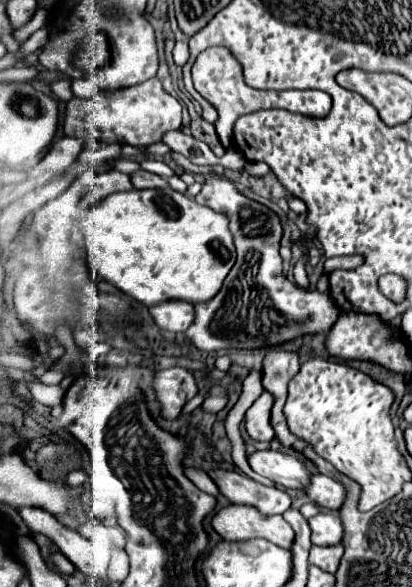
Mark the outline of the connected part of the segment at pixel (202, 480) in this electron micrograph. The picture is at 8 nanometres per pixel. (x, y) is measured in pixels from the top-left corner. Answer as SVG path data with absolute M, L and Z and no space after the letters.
M185 467L185 475L187 475L199 489L203 489L205 493L209 493L209 495L219 495L217 485L211 481L211 477L209 477L205 471L201 471L201 469L197 469L197 467Z

